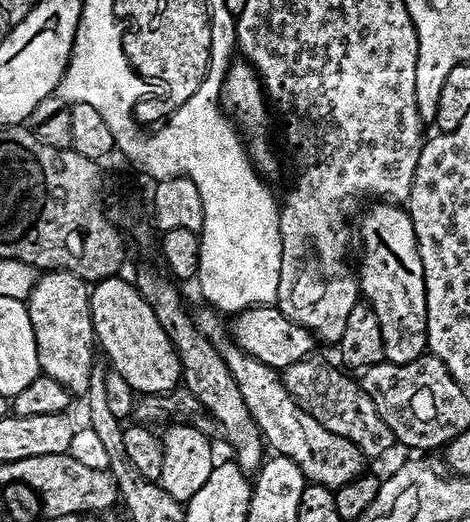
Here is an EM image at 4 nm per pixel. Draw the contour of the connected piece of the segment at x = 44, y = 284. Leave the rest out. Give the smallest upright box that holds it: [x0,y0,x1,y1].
[26,269,98,395]

